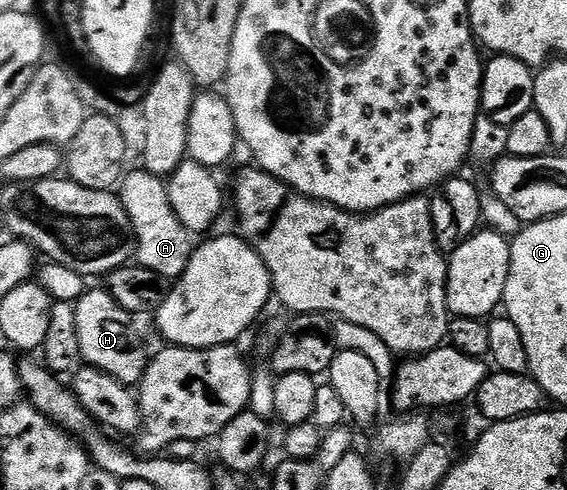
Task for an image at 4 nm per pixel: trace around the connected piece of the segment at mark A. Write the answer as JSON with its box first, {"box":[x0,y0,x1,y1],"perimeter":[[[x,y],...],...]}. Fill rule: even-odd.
{"box":[120,169,192,281],"perimeter":[[[143,169],[127,170],[120,184],[122,208],[128,213],[130,230],[134,232],[136,263],[144,269],[152,269],[168,281],[176,281],[188,269],[192,254],[192,236],[180,225],[172,201],[168,201],[167,180],[154,176]]]}

